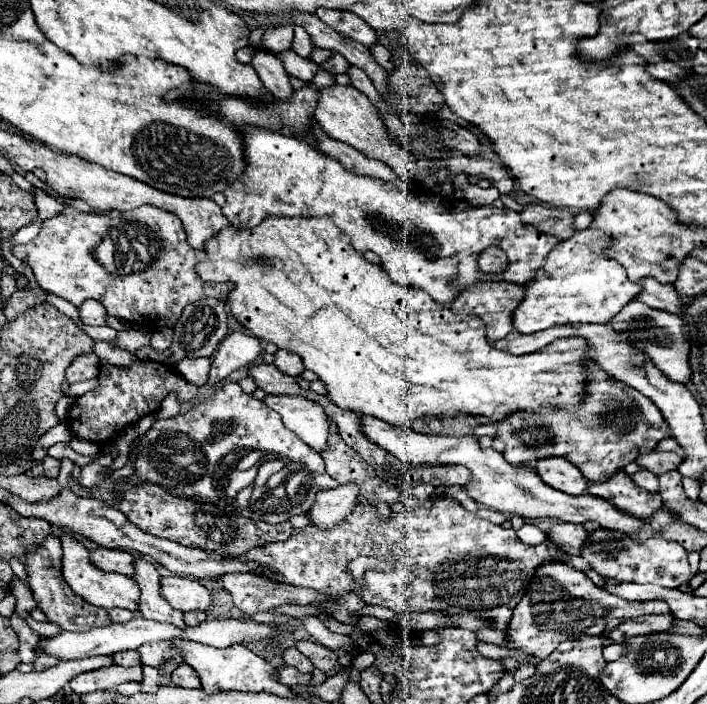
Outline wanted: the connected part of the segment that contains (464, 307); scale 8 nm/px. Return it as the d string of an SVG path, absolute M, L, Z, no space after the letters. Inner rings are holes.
M477 283L477 287L469 287L463 291L451 309L455 313L475 315L485 323L489 337L493 341L503 339L513 331L513 313L523 301L525 291L513 283Z

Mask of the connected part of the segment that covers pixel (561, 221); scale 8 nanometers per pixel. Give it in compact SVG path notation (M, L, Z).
M529 205L521 213L521 219L525 219L525 223L529 225L535 225L539 231L545 231L547 235L553 235L565 241L575 233L573 217L577 213L581 211L579 209L547 209L543 205L535 205L535 207Z

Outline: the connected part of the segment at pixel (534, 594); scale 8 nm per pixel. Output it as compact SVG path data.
M545 563L537 571L537 579L529 583L527 595L513 609L513 619L507 629L509 649L535 655L539 659L549 657L557 645L565 639L577 639L581 635L603 635L607 623L615 617L637 619L643 615L671 615L665 601L631 603L621 597L609 595L603 587L597 587L585 573L573 569L569 563Z

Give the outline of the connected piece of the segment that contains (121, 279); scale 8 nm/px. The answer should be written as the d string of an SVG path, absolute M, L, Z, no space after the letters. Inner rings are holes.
M147 205L125 215L117 215L117 211L91 215L65 207L61 215L43 223L39 235L31 243L15 245L13 255L31 267L35 281L43 291L55 293L73 305L81 305L85 299L95 299L101 301L113 317L129 323L151 321L153 327L171 327L183 307L195 299L217 297L225 301L231 289L227 283L215 285L203 281L195 271L195 265L205 257L203 250L189 247L185 229L177 215ZM105 239L113 243L113 267L103 267L93 255L95 245ZM133 241L157 245L149 261L143 261L133 253Z

